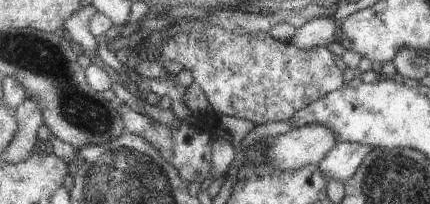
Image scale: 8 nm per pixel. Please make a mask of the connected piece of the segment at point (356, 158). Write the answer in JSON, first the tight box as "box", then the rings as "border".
{"box":[317,142,371,182],"border":[[[337,142],[317,165],[325,179],[344,182],[355,173],[371,150],[371,146],[355,142]]]}

